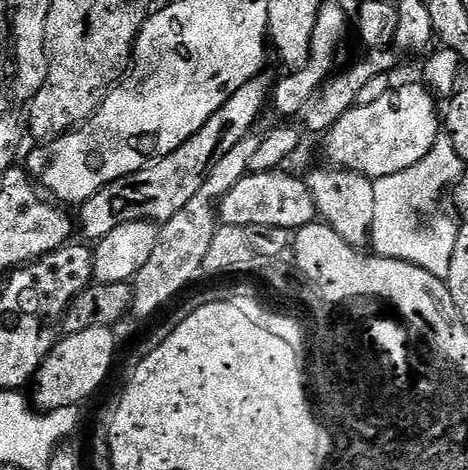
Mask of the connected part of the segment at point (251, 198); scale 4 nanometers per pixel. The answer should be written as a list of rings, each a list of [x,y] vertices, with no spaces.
[[[286,170],[256,171],[248,173],[229,189],[219,203],[219,222],[222,225],[238,227],[256,227],[257,225],[277,225],[277,229],[285,229],[292,233],[300,227],[316,222],[317,212],[313,193],[302,178],[286,175]]]

